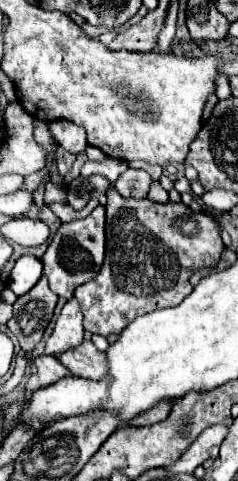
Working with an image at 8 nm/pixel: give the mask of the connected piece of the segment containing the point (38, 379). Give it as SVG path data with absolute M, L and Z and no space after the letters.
M37 355L33 359L35 367L37 367L37 373L31 373L29 381L27 381L27 389L25 389L25 397L29 397L35 389L39 387L45 387L49 383L55 383L57 379L61 377L67 377L71 375L71 371L59 363L57 357L49 357L49 355Z

